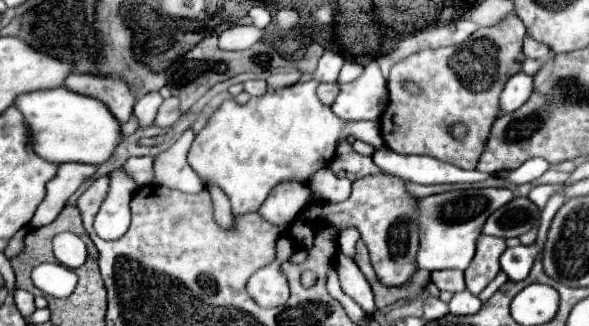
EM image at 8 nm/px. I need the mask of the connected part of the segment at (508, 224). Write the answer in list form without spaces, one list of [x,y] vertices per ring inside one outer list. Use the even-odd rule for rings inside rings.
[[[517,197],[499,211],[495,211],[483,225],[483,235],[519,237],[533,227],[539,227],[539,209],[525,197]],[[517,209],[517,211],[515,211]]]

